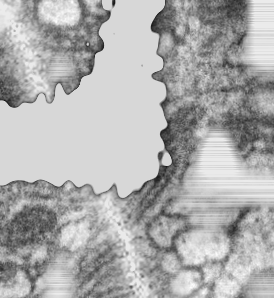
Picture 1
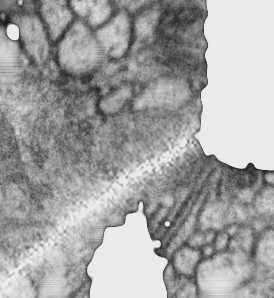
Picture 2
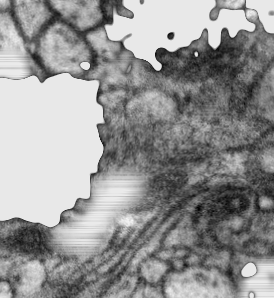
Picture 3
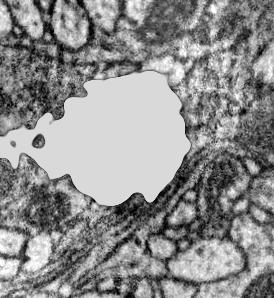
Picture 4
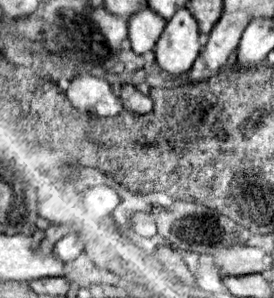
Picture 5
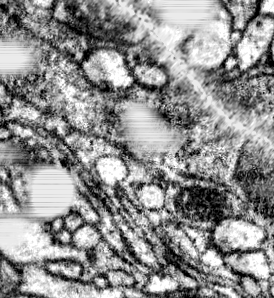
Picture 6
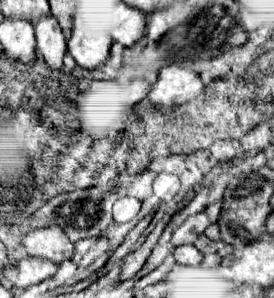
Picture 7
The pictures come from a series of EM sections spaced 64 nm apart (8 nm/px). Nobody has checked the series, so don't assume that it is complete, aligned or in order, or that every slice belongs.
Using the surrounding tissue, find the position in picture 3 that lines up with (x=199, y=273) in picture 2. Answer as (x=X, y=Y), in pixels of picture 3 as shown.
(x=167, y=282)

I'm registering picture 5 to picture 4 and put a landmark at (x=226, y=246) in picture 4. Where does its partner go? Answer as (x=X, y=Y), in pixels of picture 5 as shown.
(x=3, y=244)

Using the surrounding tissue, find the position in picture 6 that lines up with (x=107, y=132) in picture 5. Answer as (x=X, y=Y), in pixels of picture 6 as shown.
(x=119, y=103)

